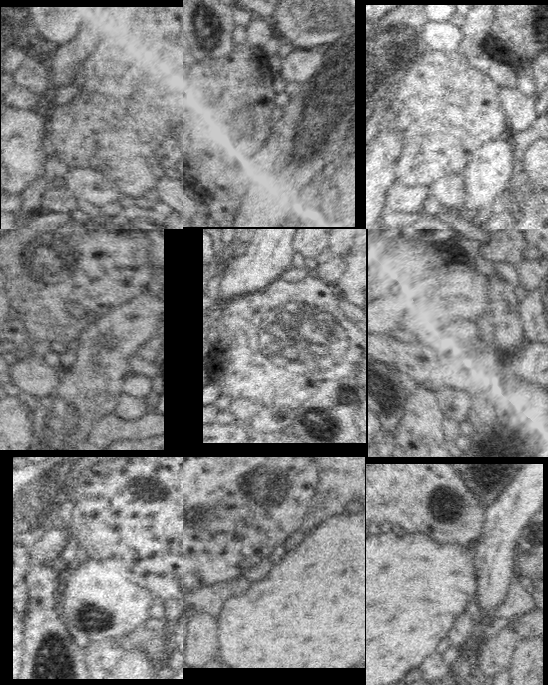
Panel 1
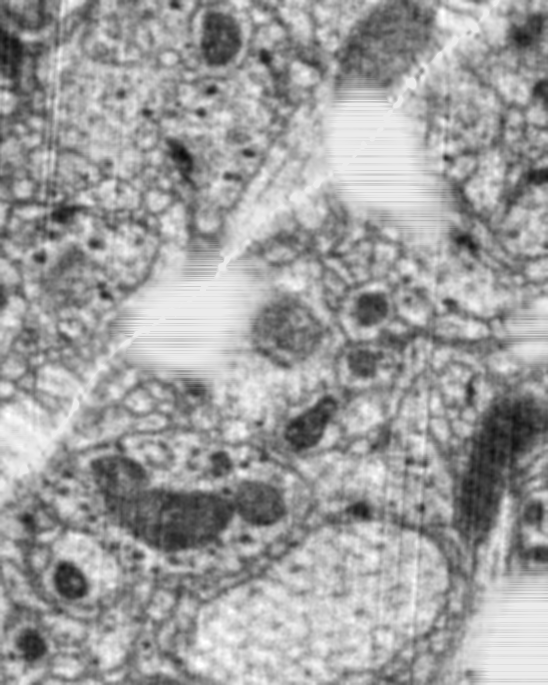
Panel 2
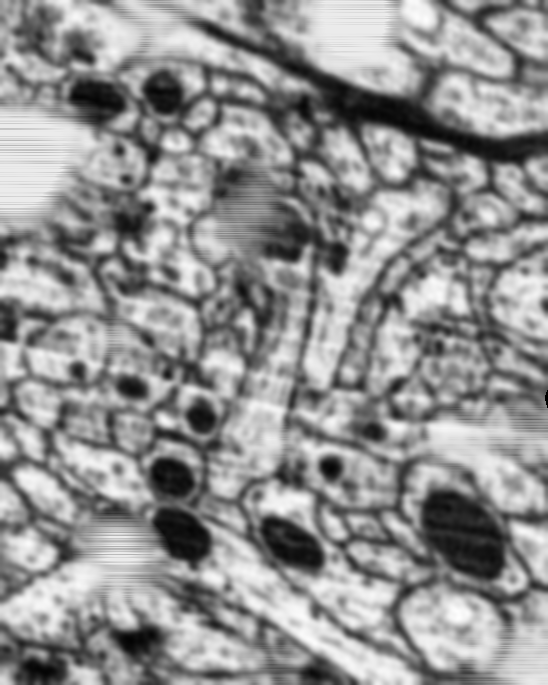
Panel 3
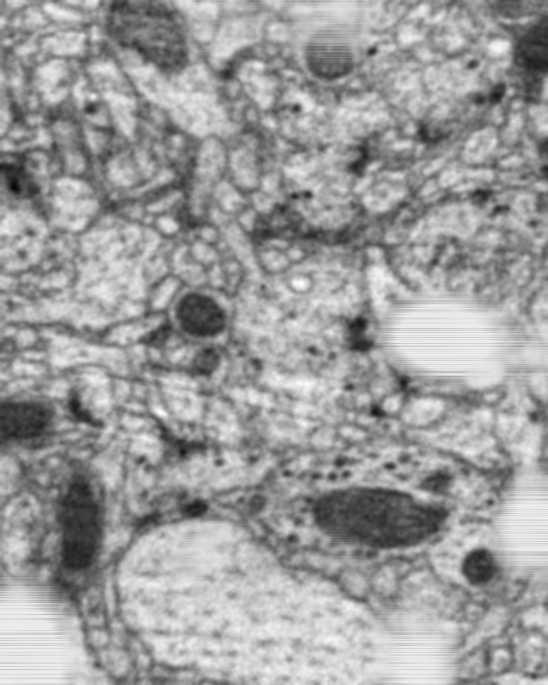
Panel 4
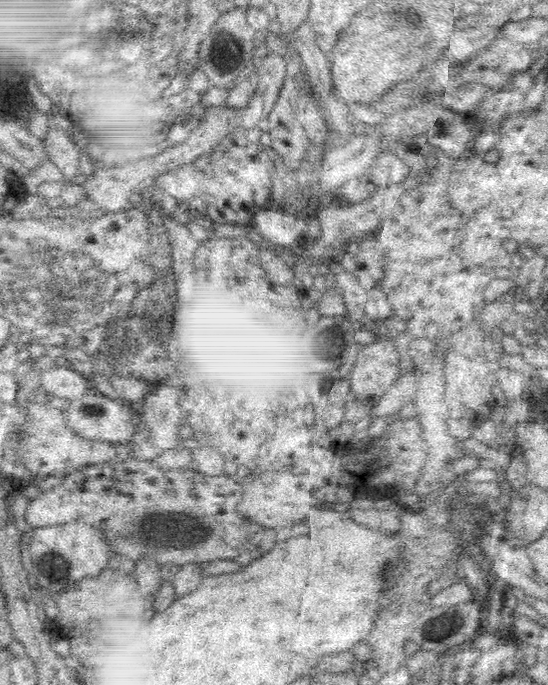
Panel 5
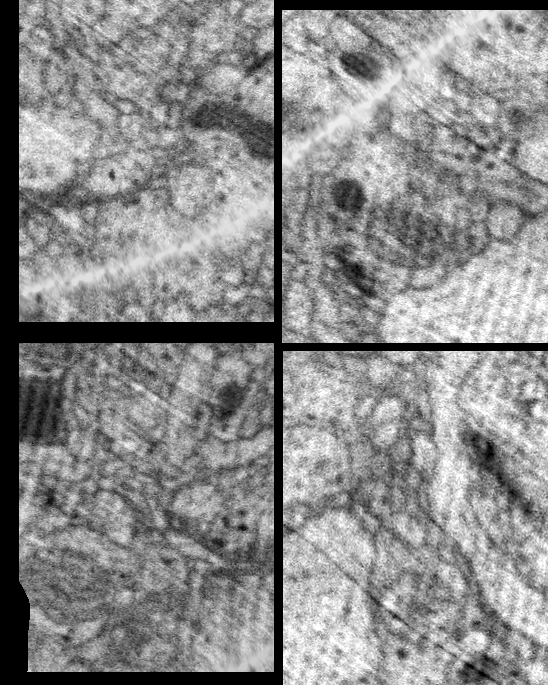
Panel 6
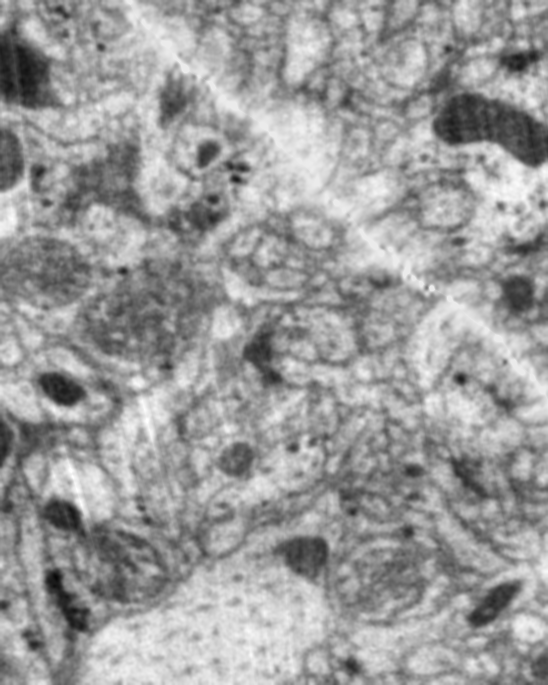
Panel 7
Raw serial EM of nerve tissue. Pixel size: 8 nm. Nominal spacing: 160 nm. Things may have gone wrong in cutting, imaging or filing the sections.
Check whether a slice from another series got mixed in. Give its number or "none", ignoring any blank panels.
3

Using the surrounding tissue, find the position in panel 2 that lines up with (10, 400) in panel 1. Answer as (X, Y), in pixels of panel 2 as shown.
(25, 403)

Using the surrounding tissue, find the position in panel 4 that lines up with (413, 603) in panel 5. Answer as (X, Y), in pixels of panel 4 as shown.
(124, 625)

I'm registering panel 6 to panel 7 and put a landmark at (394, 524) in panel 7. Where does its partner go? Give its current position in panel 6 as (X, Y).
(415, 539)

